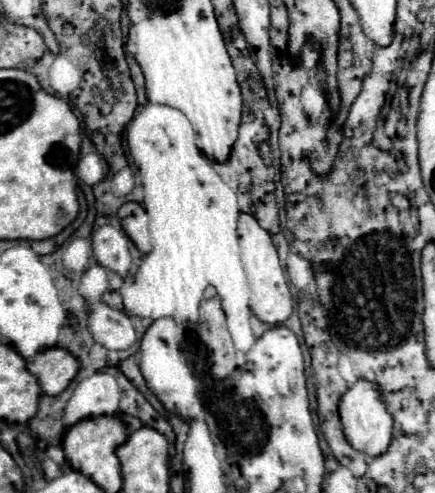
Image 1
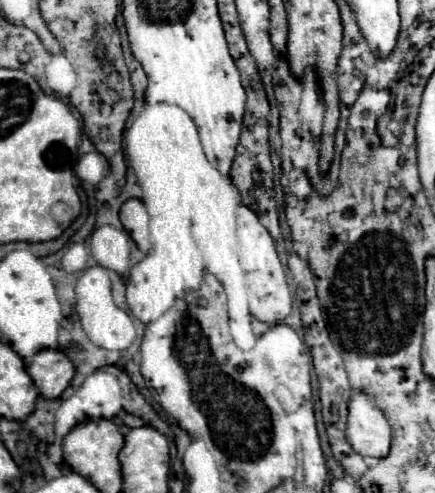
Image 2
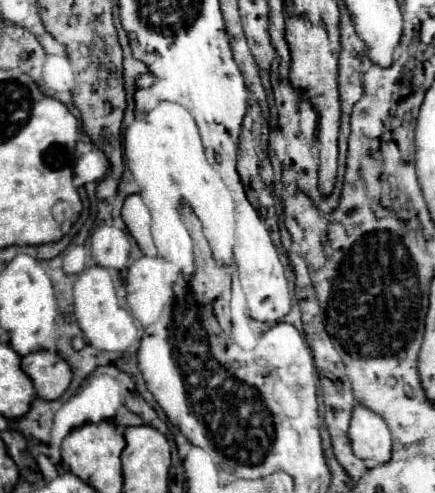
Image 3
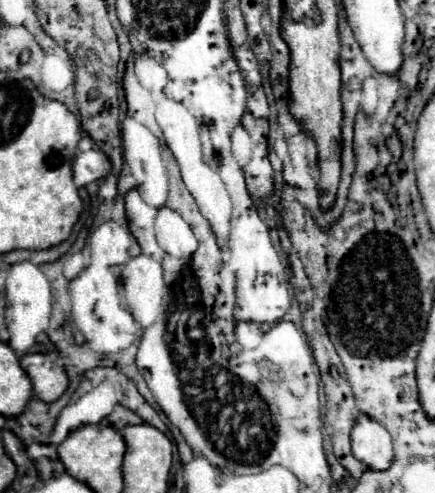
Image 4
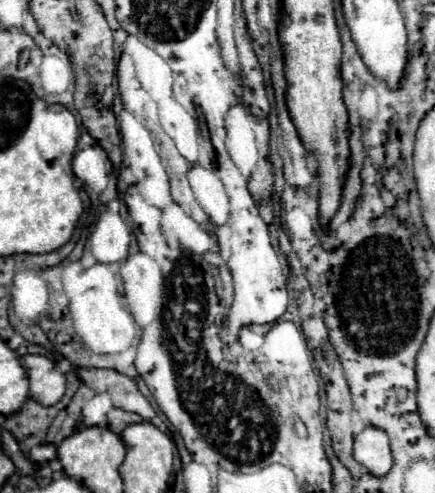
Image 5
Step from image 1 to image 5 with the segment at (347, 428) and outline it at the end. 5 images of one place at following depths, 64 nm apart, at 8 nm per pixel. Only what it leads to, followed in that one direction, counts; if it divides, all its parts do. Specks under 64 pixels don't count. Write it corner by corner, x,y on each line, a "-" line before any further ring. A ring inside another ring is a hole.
366,426
354,436
354,458
374,476
384,476
392,468
388,434
376,426

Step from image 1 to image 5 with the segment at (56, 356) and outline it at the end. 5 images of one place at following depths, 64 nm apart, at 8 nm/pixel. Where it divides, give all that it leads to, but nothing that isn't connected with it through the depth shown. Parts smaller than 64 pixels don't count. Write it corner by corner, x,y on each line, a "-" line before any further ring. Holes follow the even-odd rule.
26,354
20,358
20,364
30,378
30,398
44,406
52,406
64,396
66,378
50,358
40,354

